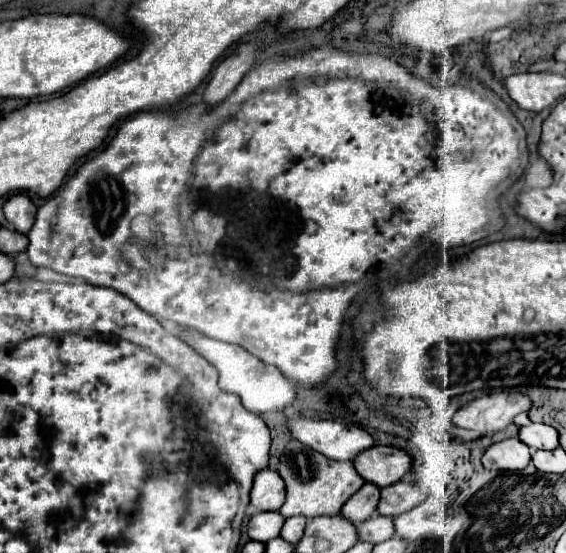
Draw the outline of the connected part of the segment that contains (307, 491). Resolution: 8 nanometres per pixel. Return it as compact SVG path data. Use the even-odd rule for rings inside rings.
M294 439L288 441L280 457L278 473L286 483L286 503L280 507L280 513L286 519L294 515L308 519L320 515L340 515L342 505L364 485L364 479L354 471L354 465L350 461L332 461Z

